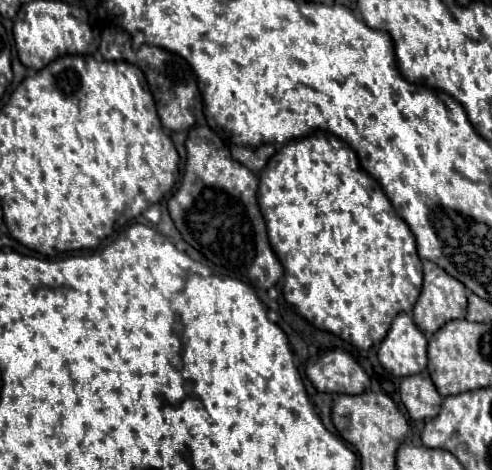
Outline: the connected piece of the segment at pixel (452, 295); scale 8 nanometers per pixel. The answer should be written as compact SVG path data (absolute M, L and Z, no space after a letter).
M423 261L423 289L413 307L413 321L423 333L435 333L445 323L453 319L463 319L467 315L467 289L461 281L453 279L445 269L431 261Z

